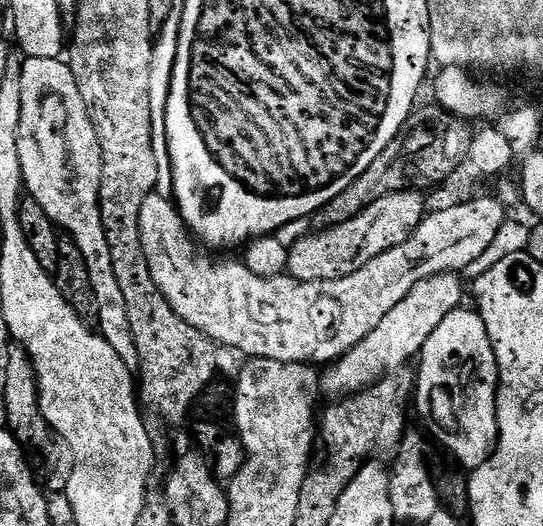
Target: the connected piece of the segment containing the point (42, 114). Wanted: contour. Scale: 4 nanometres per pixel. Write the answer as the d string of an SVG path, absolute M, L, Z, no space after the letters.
M27 57L24 60L24 69L22 70L22 120L18 122L18 158L22 158L23 191L34 202L38 202L38 206L42 206L42 210L46 210L46 214L52 219L53 224L56 225L61 233L66 234L67 239L75 242L82 254L82 258L86 262L86 270L90 274L90 286L94 286L94 298L96 299L94 317L96 316L97 322L100 323L98 325L100 335L106 338L106 342L110 342L110 346L114 346L118 358L122 358L124 364L135 365L136 347L134 346L134 333L130 330L130 318L126 315L126 301L122 298L122 289L118 286L118 278L114 278L114 262L110 258L110 246L106 242L106 230L102 226L102 214L100 213L100 183L102 182L102 166L104 165L102 146L100 145L94 122L86 110L86 102L82 102L82 90L78 90L78 82L72 73L72 65L63 59L50 60L48 58Z

